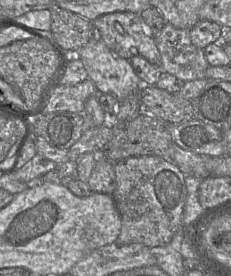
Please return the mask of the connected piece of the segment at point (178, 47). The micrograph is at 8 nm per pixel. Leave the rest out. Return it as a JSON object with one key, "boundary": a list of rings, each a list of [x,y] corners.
{"boundary":[[[166,23],[154,38],[161,54],[161,71],[184,82],[206,78],[210,64],[204,50],[192,43],[190,29],[180,29]]]}

